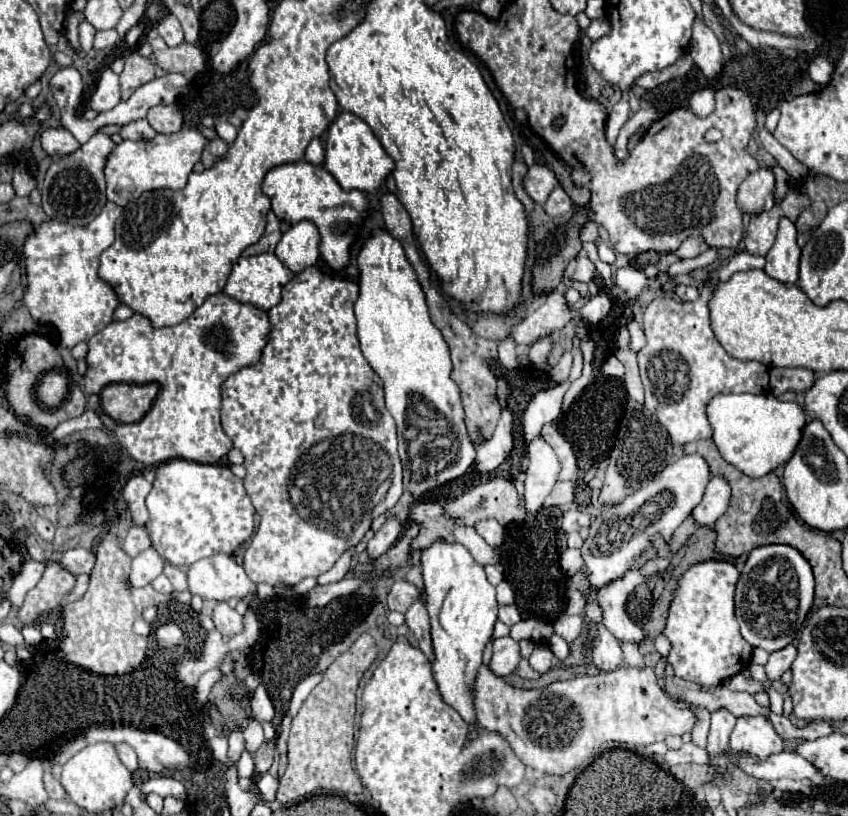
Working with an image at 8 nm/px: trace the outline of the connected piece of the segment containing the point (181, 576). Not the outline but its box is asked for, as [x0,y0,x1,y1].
[164,566,188,590]

